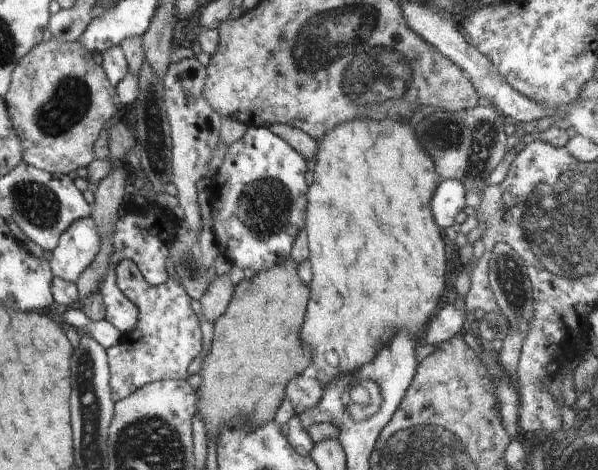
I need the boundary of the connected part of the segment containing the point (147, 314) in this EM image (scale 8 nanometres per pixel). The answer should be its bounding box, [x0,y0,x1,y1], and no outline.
[106,259,202,402]

